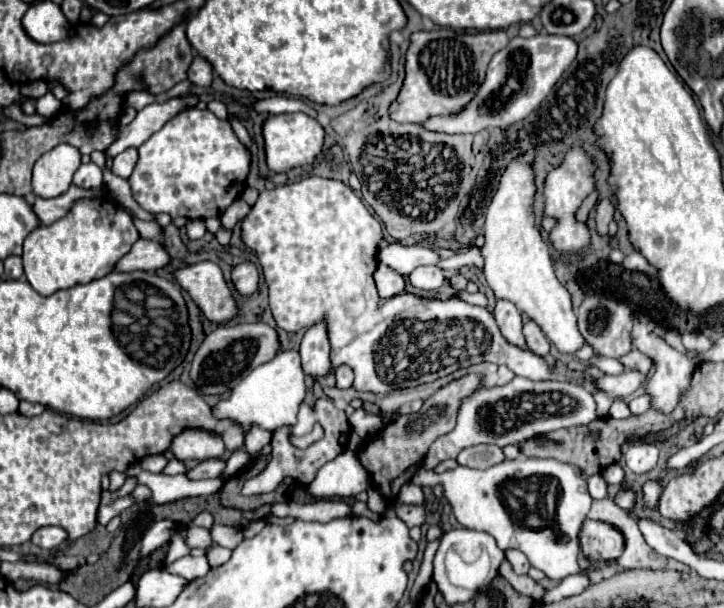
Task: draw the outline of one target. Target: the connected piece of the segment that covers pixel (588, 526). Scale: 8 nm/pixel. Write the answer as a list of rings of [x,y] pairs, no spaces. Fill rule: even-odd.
[[[586,519],[580,531],[580,545],[588,559],[612,561],[618,559],[620,553],[624,551],[624,537],[612,525]]]

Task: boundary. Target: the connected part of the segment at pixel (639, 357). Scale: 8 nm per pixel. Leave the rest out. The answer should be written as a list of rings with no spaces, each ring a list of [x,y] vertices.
[[[632,349],[630,353],[626,353],[620,361],[626,369],[634,369],[634,371],[640,371],[644,375],[648,375],[650,367],[652,367],[652,361],[644,353],[640,353],[638,349]]]

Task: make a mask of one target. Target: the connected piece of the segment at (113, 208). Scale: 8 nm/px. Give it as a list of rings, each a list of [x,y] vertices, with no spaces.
[[[80,199],[70,213],[52,225],[40,225],[24,241],[24,275],[40,295],[52,295],[78,283],[96,281],[114,271],[116,261],[124,257],[140,237],[132,217],[112,199]]]

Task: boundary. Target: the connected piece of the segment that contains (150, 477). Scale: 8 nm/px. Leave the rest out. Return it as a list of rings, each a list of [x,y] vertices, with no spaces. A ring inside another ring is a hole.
[[[132,463],[124,469],[126,477],[134,477],[138,483],[144,483],[152,489],[152,503],[166,503],[166,501],[180,501],[186,497],[207,496],[219,491],[224,480],[222,477],[194,481],[186,475],[154,475],[144,471],[138,463]]]

